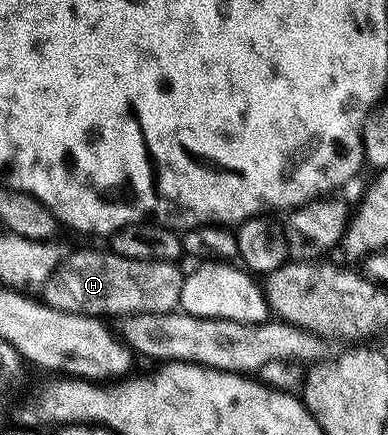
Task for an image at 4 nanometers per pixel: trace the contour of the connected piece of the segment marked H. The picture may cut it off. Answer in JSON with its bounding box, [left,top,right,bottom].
[41,251,185,315]

